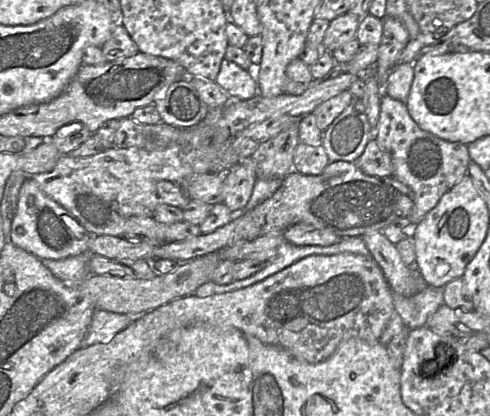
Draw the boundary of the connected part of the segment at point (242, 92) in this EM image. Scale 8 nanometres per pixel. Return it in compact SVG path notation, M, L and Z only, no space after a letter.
M225 58L221 62L215 82L230 100L247 100L258 93L253 72L244 70Z

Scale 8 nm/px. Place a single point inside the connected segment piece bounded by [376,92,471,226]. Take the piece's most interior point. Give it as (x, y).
(430, 166)

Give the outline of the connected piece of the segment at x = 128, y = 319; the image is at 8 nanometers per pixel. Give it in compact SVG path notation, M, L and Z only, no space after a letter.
M96 310L81 344L81 348L110 341L119 332L127 328L137 317L137 315L125 315Z

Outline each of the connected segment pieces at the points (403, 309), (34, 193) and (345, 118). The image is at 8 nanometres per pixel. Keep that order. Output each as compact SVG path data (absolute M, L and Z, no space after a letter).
M427 286L422 292L411 296L404 297L397 296L396 303L394 304L395 311L400 315L403 324L407 330L413 330L426 326L427 318L438 310L444 304L444 287L438 288Z
M28 177L22 184L18 197L16 215L12 222L11 242L40 260L61 260L89 251L92 236L74 216L59 203L51 199Z
M362 101L353 102L323 134L322 147L330 162L355 163L370 141L370 124Z

